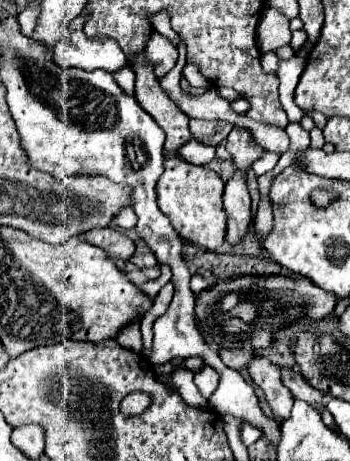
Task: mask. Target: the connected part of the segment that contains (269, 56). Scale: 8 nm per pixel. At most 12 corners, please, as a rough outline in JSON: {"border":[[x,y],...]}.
{"border":[[274,51],[260,57],[264,73],[278,73],[278,57]]}

